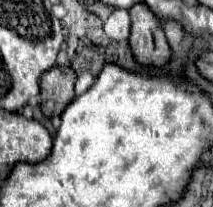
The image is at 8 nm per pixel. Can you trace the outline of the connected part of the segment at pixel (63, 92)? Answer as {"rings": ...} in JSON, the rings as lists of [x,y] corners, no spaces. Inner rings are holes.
{"rings":[[[55,66],[41,78],[41,98],[43,98],[43,112],[47,118],[59,116],[65,106],[75,96],[75,78],[77,74],[71,68]]]}

